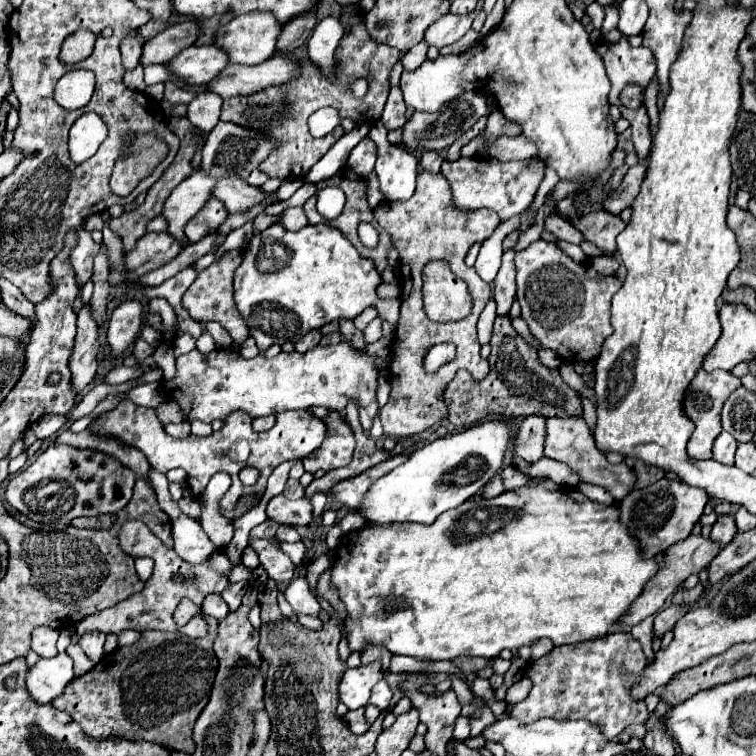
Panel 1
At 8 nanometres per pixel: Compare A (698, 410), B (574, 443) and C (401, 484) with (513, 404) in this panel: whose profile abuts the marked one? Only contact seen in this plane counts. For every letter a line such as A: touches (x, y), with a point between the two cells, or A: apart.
A: apart
B: touches (564, 416)
C: touches (468, 427)

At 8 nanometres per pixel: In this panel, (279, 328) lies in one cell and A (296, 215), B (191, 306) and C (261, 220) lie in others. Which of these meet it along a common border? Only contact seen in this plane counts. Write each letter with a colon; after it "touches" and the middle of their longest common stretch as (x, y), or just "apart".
A: touches (290, 229)
B: touches (233, 296)
C: touches (266, 227)

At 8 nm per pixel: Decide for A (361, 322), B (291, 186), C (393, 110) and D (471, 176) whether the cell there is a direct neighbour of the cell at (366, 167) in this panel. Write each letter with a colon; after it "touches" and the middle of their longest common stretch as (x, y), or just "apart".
A: apart
B: apart
C: apart
D: apart

